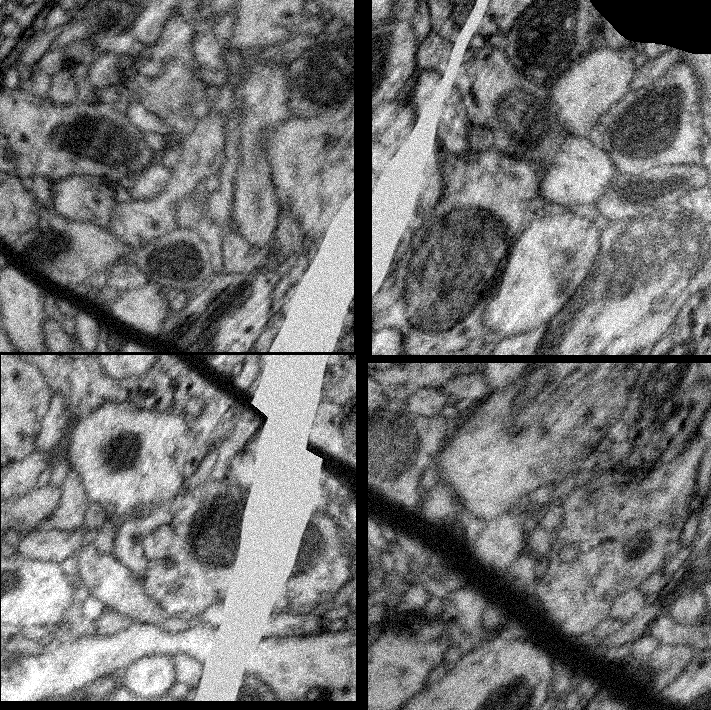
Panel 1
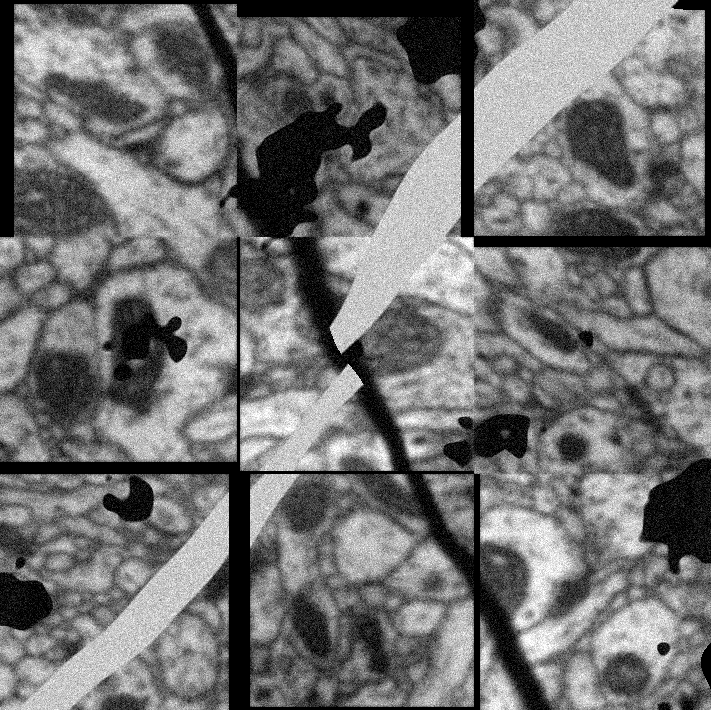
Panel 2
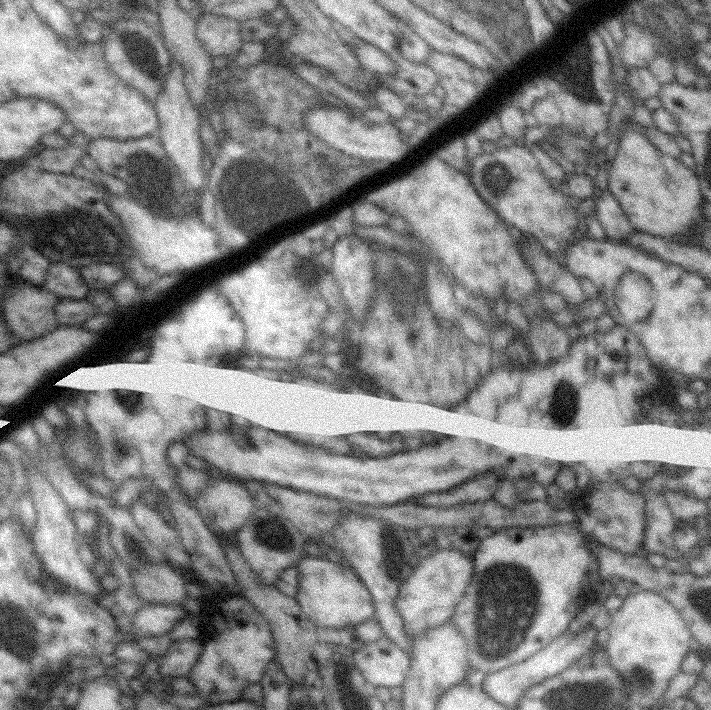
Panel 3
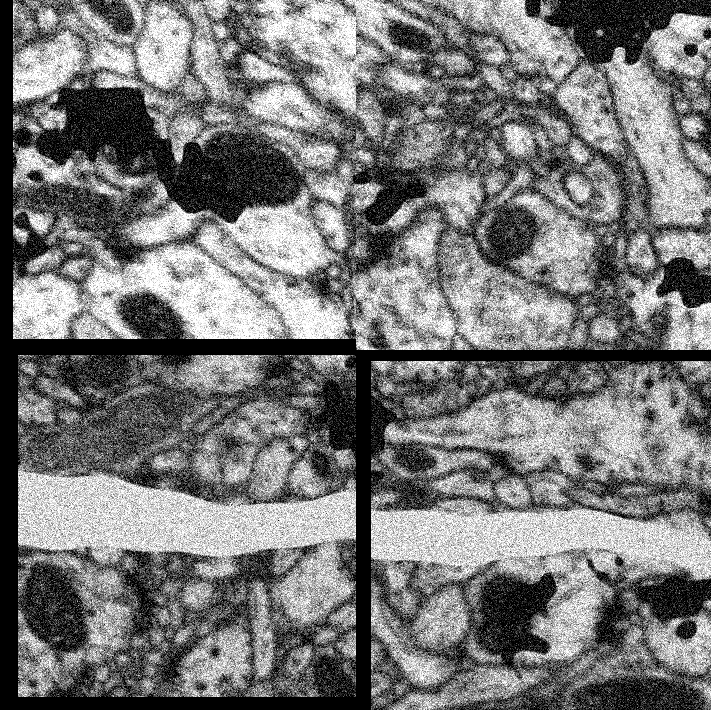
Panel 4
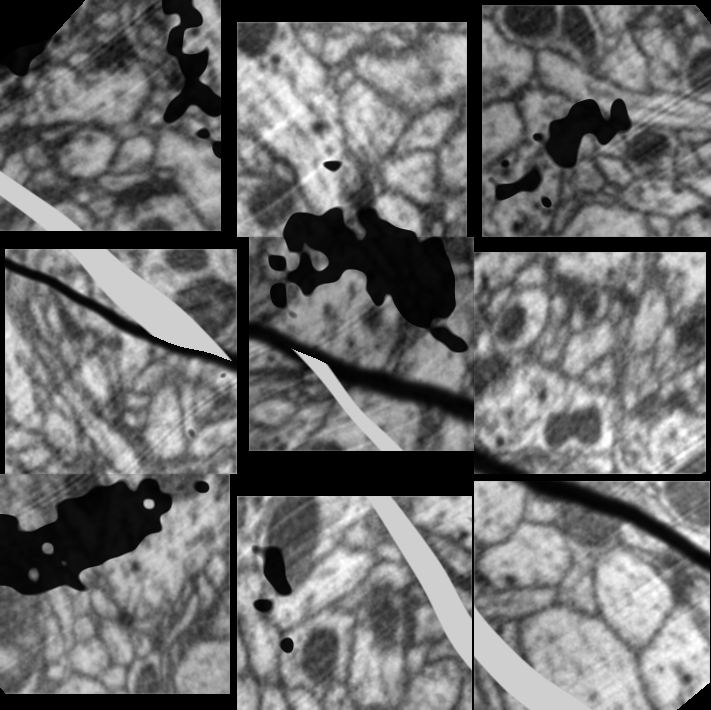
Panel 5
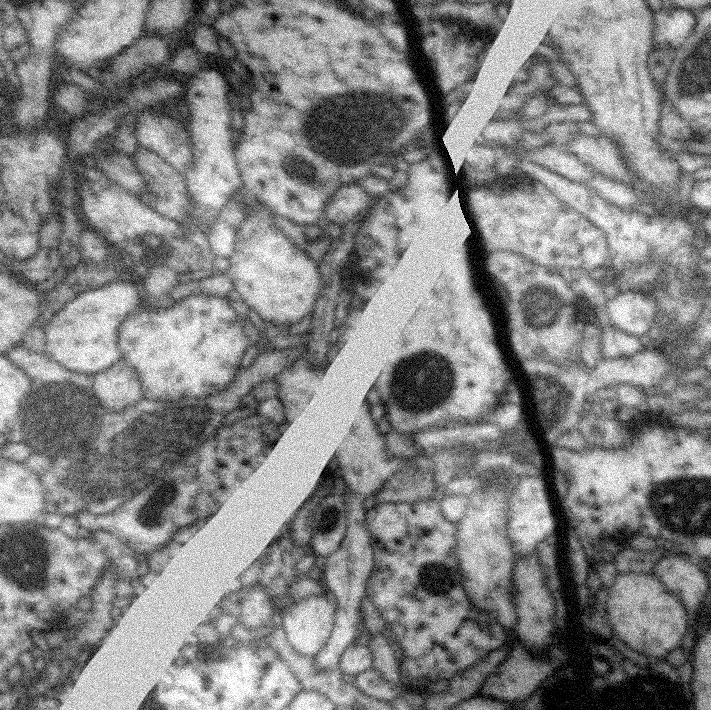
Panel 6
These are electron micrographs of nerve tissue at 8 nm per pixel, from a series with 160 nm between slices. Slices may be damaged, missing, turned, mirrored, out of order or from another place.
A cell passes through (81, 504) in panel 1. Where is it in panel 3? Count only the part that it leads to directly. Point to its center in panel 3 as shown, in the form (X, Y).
(509, 685)

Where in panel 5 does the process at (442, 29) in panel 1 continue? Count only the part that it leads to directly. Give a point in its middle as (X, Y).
(432, 624)

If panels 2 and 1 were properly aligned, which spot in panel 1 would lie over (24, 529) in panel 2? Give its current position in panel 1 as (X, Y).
(136, 17)

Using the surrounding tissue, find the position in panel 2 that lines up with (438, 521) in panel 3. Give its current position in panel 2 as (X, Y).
(438, 490)

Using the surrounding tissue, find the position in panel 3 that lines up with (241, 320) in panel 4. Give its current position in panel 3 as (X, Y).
(207, 322)

